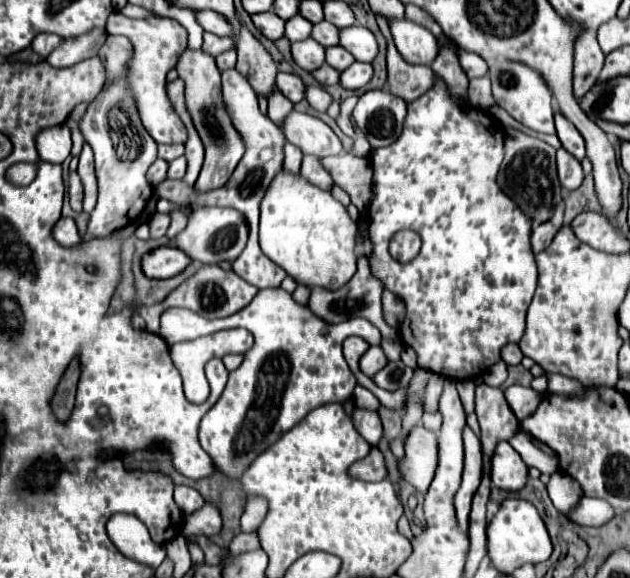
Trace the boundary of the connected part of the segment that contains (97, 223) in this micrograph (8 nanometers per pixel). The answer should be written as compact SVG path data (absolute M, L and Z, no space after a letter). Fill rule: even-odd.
M108 35L106 43L100 47L100 59L106 69L106 83L98 97L86 107L78 129L84 141L92 147L96 159L96 177L98 177L98 203L90 213L88 233L96 237L108 237L112 231L126 227L142 213L146 201L152 197L152 185L146 181L148 167L156 161L156 141L144 129L138 107L128 81L124 77L126 65L132 57L132 43L124 35ZM132 147L132 161L128 159L128 149Z

